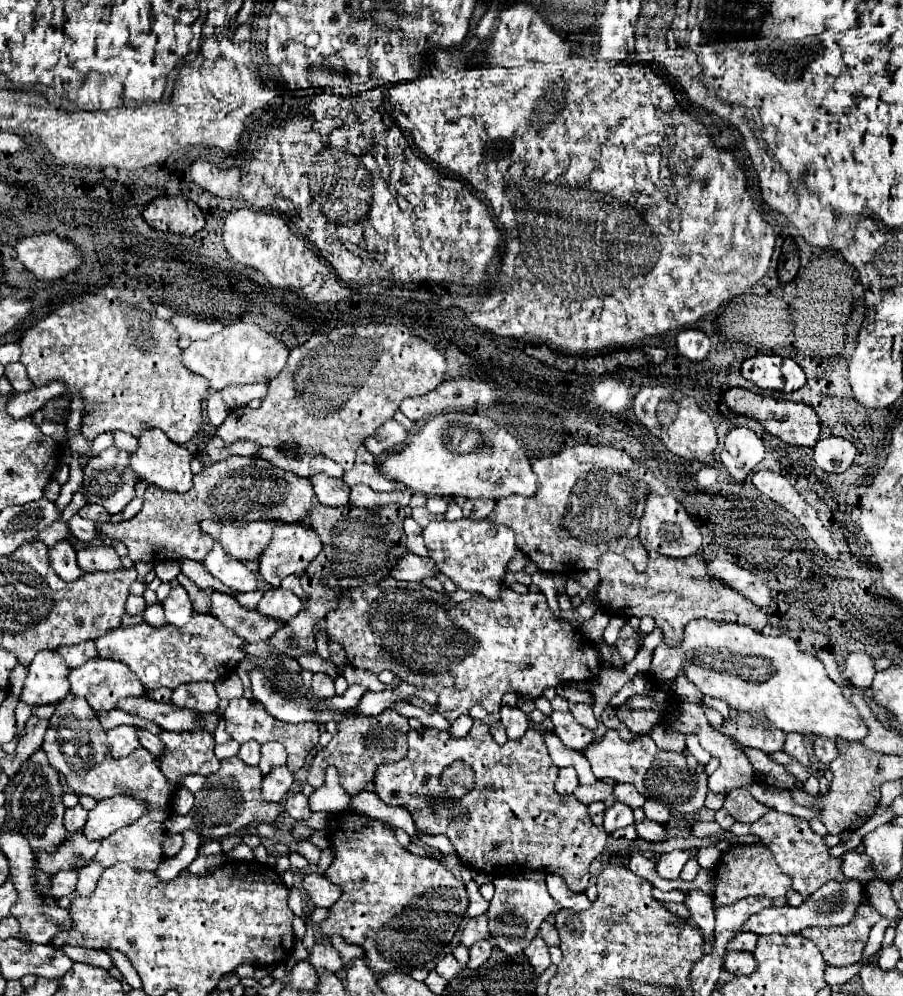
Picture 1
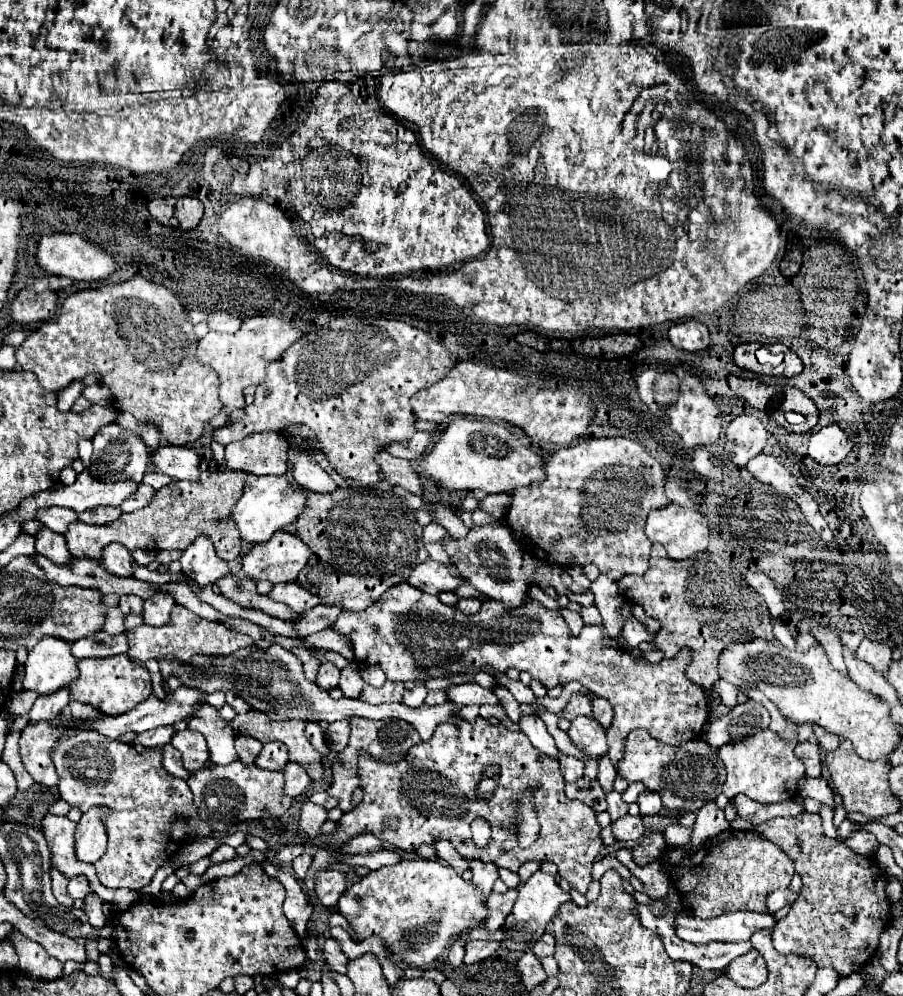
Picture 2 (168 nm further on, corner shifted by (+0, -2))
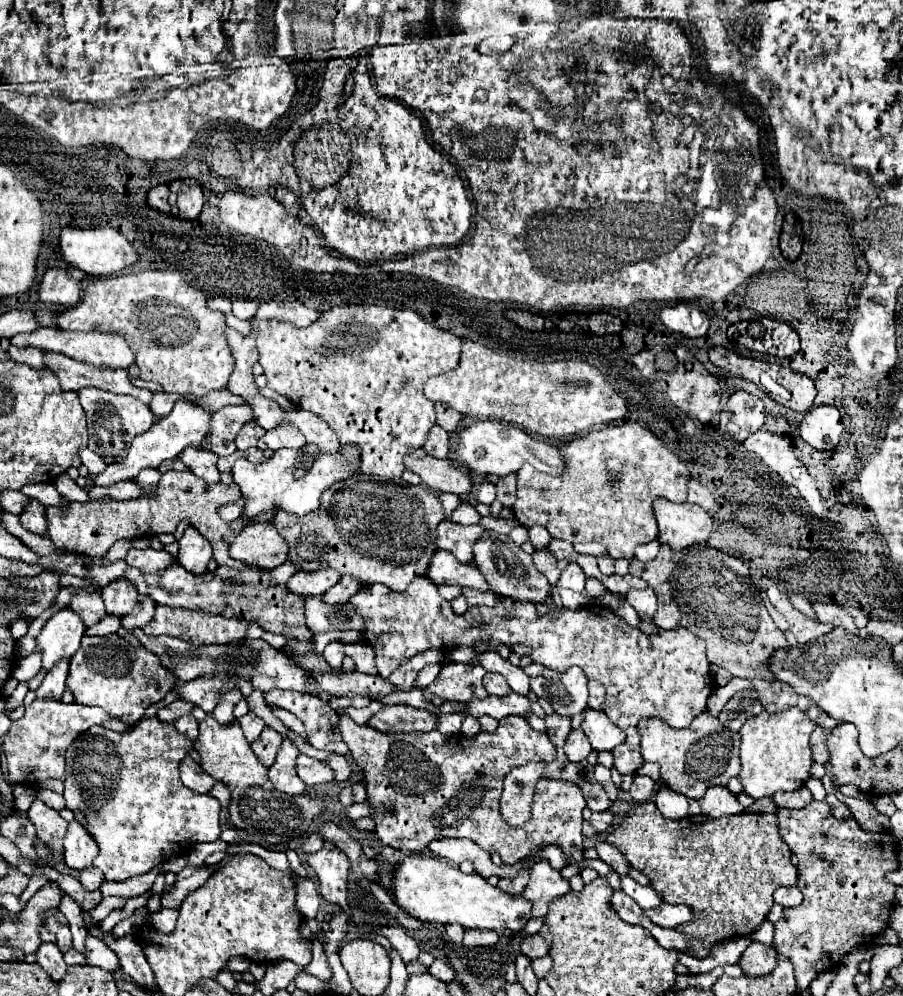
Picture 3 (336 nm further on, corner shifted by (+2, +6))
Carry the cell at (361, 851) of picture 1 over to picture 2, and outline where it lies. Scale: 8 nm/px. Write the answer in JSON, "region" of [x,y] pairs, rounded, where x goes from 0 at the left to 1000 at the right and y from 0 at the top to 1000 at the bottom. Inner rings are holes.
{"region":[[[452,862],[441,868],[410,874],[394,889],[390,889],[374,905],[374,915],[385,923],[399,943],[419,939],[425,943],[432,959],[447,969],[470,973],[483,961],[487,961],[498,943],[507,943],[512,937],[532,931],[540,923],[538,901],[523,885],[514,885],[498,868],[481,862]]]}

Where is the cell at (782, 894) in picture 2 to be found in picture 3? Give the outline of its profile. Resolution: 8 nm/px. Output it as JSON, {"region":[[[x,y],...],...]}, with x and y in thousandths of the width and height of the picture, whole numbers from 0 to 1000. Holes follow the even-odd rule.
{"region":[[[862,891],[857,895],[857,905],[866,911],[882,911],[888,907],[888,897],[884,891]]]}

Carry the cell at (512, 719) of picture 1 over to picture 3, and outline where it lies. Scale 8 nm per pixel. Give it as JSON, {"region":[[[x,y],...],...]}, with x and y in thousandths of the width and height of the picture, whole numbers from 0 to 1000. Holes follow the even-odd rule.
{"region":[[[538,676],[536,678],[536,690],[543,698],[549,698],[549,700],[558,700],[565,696],[565,690],[560,686],[560,682],[551,676]]]}

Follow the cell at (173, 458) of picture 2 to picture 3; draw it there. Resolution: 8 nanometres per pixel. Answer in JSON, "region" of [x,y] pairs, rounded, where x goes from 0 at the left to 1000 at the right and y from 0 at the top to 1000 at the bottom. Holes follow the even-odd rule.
{"region":[[[206,449],[197,461],[221,481],[228,485],[241,485],[244,483],[244,473],[239,471],[241,459],[235,453],[221,451],[221,449]]]}

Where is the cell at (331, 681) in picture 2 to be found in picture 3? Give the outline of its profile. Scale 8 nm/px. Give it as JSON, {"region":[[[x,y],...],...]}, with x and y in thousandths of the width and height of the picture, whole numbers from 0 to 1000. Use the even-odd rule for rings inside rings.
{"region":[[[377,644],[363,646],[357,660],[361,662],[361,666],[363,666],[365,670],[377,672],[377,670],[379,670],[379,662],[381,662],[381,650],[379,650],[379,646],[377,646]]]}

